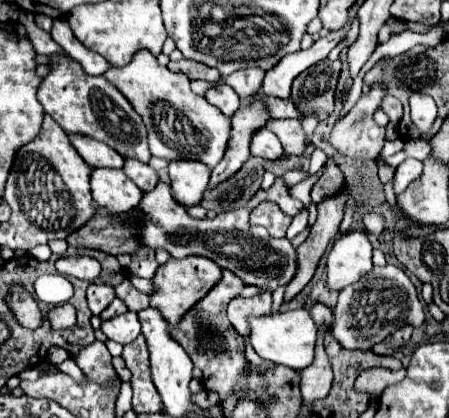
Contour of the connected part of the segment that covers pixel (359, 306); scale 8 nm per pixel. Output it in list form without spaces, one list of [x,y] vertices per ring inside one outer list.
[[[374,266],[362,280],[344,288],[338,296],[338,304],[334,310],[332,332],[334,338],[348,350],[362,348],[370,350],[372,344],[388,338],[396,328],[404,324],[420,326],[424,322],[424,310],[418,300],[418,292],[412,280],[398,266]]]

